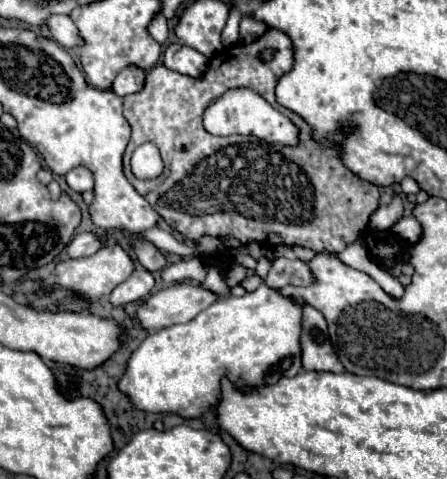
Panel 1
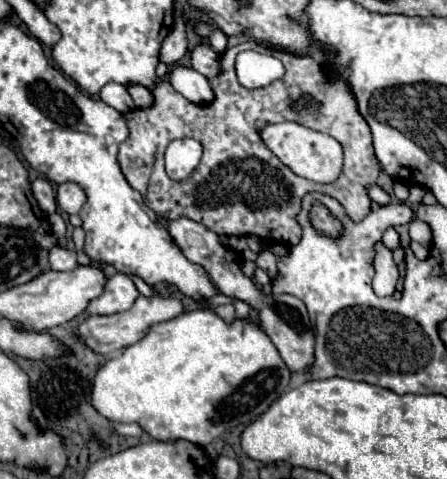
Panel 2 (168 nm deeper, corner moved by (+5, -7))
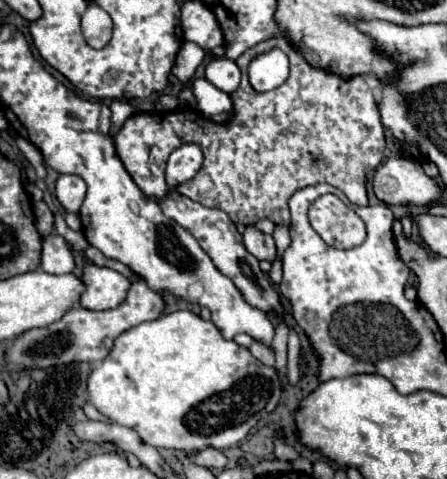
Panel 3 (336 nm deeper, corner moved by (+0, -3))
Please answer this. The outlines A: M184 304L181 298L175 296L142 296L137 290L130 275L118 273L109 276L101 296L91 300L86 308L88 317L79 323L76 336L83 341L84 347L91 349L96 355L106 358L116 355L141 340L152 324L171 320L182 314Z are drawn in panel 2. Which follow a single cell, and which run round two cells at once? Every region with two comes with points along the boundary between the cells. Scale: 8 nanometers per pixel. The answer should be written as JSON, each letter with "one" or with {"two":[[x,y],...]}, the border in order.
{"A":{"two":[[140,295],[124,311],[111,314],[88,315]]}}

